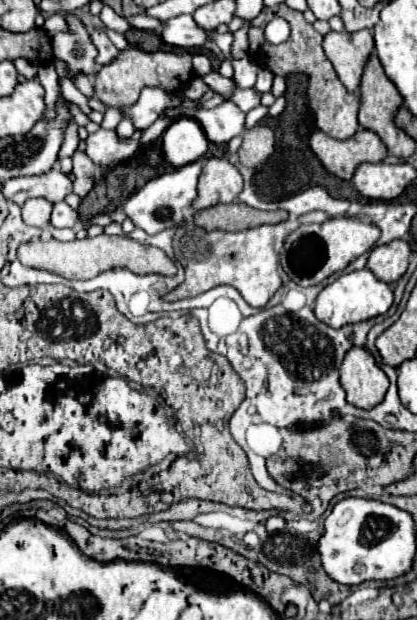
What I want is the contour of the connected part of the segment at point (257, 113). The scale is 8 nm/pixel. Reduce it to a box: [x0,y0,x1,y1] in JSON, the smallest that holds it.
[245,105,267,129]

